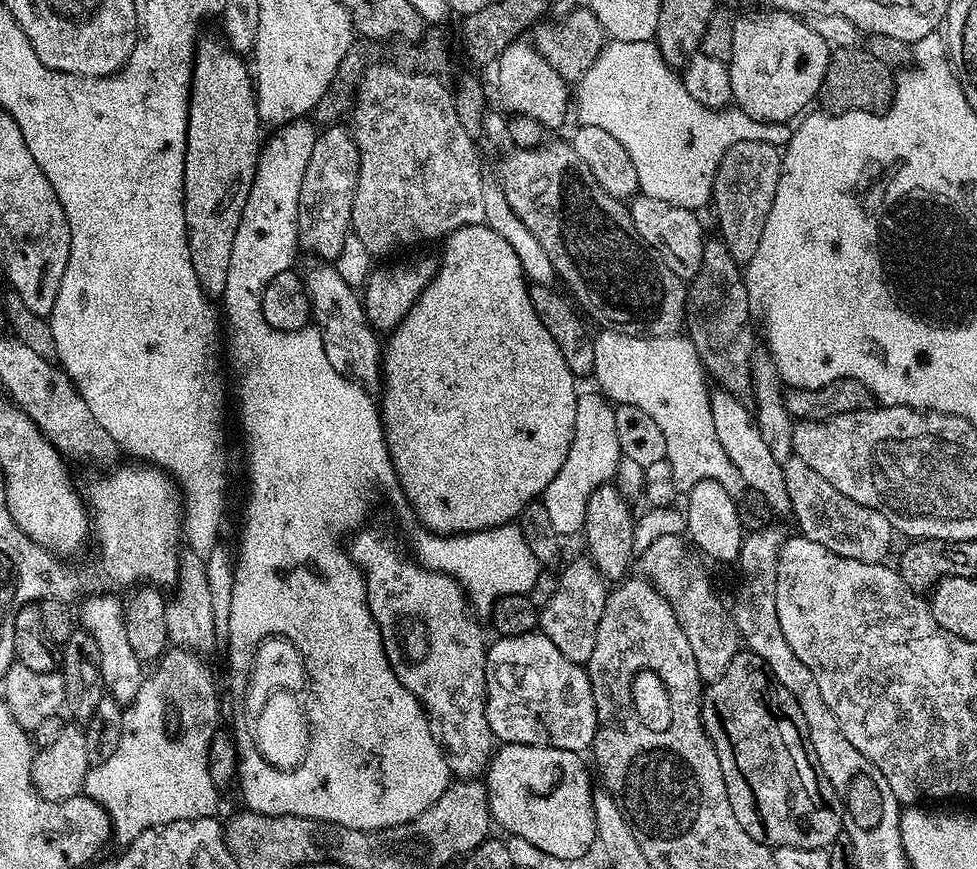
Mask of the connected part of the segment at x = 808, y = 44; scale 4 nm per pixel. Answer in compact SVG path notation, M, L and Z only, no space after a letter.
M771 11L735 17L734 50L726 63L735 107L763 123L787 124L795 121L805 111L803 108L819 97L830 49L799 15Z

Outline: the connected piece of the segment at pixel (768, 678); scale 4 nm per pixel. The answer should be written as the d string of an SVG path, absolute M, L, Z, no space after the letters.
M747 650L736 653L725 672L705 687L700 697L700 717L718 754L722 778L726 778L730 810L734 810L734 818L750 838L773 850L782 846L832 847L844 831L844 806L834 786L830 786L830 778L818 766L818 754L814 754L814 742L810 742L810 730L806 730L806 718L802 718L794 694L774 678L758 654Z

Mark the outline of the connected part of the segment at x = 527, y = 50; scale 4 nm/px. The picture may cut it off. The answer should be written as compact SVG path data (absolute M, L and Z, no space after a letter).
M521 38L514 41L495 61L496 88L500 91L500 100L516 116L525 116L545 129L556 128L568 116L570 108L570 84L562 78L542 54L538 54L535 43Z

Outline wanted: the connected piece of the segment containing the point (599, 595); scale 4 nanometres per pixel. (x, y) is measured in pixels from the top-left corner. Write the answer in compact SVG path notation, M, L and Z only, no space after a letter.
M583 556L566 564L559 573L551 601L541 607L539 629L566 658L586 664L594 652L597 628L605 612L609 591L606 578L589 557Z

